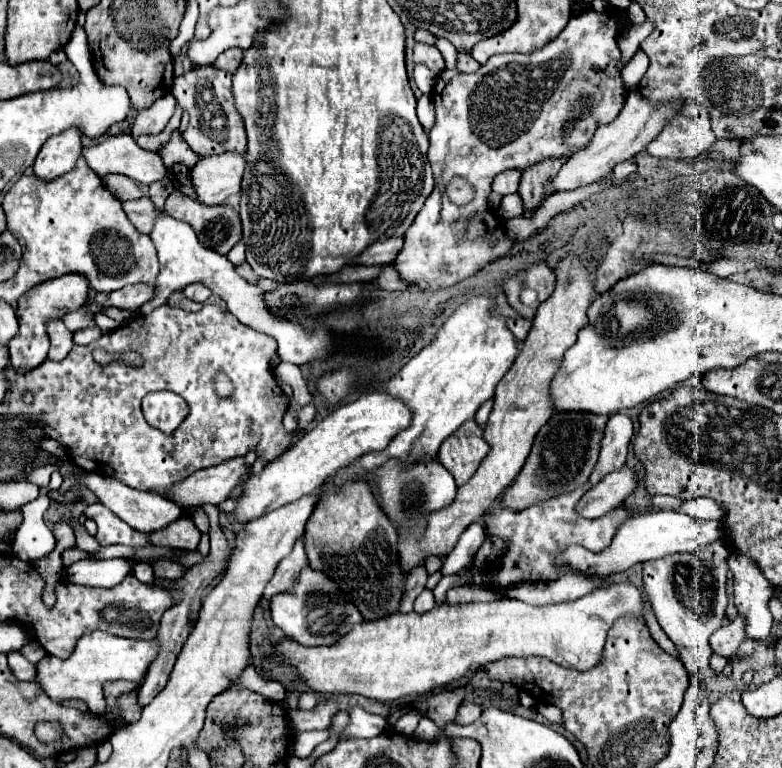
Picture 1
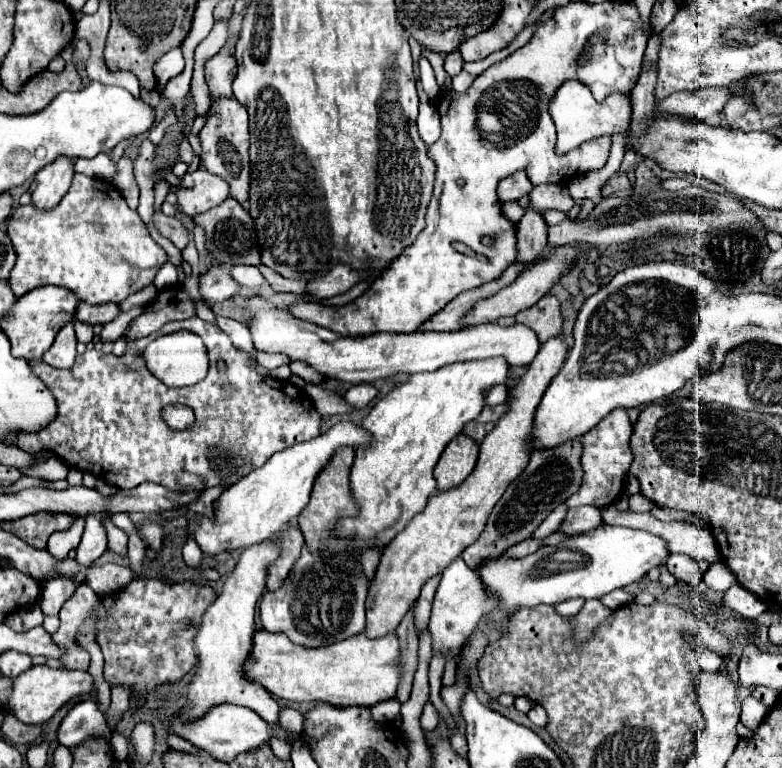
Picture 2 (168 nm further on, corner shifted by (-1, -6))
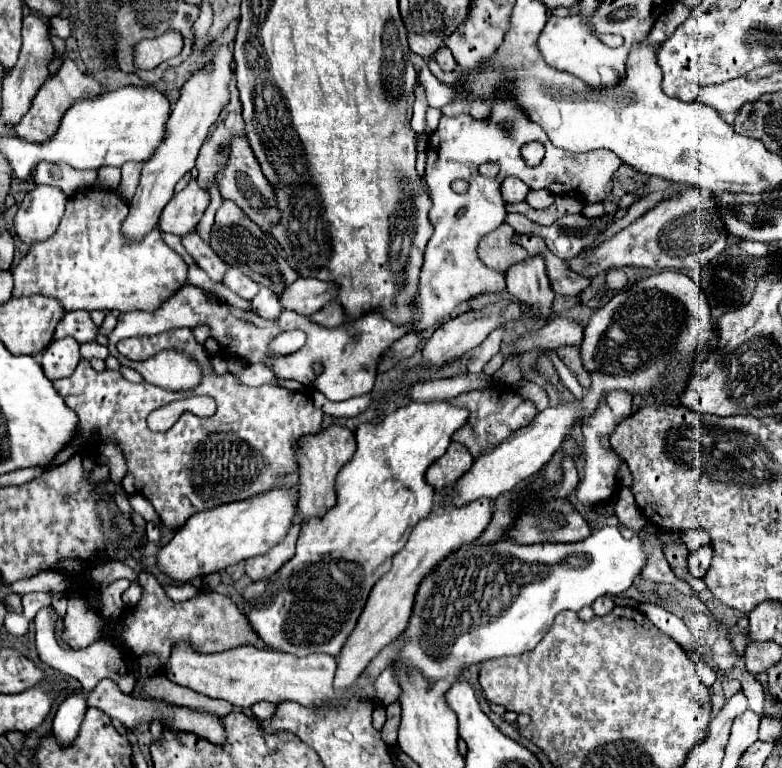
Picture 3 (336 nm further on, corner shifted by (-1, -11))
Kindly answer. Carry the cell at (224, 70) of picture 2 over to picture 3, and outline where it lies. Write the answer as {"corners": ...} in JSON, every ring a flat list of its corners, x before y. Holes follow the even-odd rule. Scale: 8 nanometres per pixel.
{"corners":[[231,76,229,82,229,94,231,100,219,114,217,122,211,126,207,140,203,142,199,156,197,156,197,170,199,170,199,186,207,188,207,180,213,180,215,172,225,164,227,160,227,148,229,140,235,134,245,132,243,128,243,118,241,118,241,102,239,102,239,92,235,86,235,76]]}

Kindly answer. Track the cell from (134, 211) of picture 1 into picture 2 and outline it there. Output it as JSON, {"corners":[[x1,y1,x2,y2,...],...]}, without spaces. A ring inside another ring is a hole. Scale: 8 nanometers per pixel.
{"corners":[[155,213,153,215,153,223,157,225,157,229,159,229,159,233,163,237,173,241,173,245,177,249,183,251,187,247,187,243,189,243,189,229,177,217,167,217,163,213]]}

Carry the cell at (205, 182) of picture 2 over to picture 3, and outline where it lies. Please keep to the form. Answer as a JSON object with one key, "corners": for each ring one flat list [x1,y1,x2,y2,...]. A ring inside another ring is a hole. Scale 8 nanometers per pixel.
{"corners":[[189,180,189,184,181,192,177,192,163,208,159,228,163,232,171,232,177,236,193,232,203,212,207,210,209,202,211,202,209,192,203,190,197,184,197,180]]}

